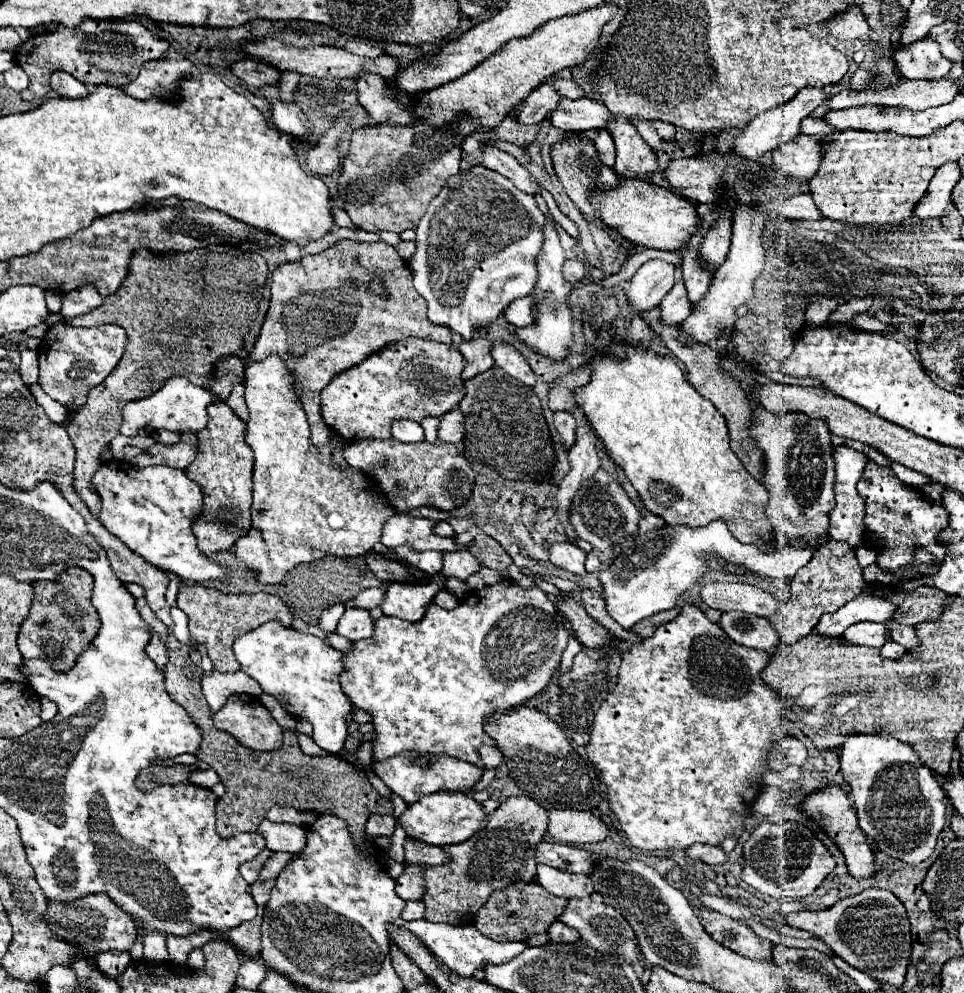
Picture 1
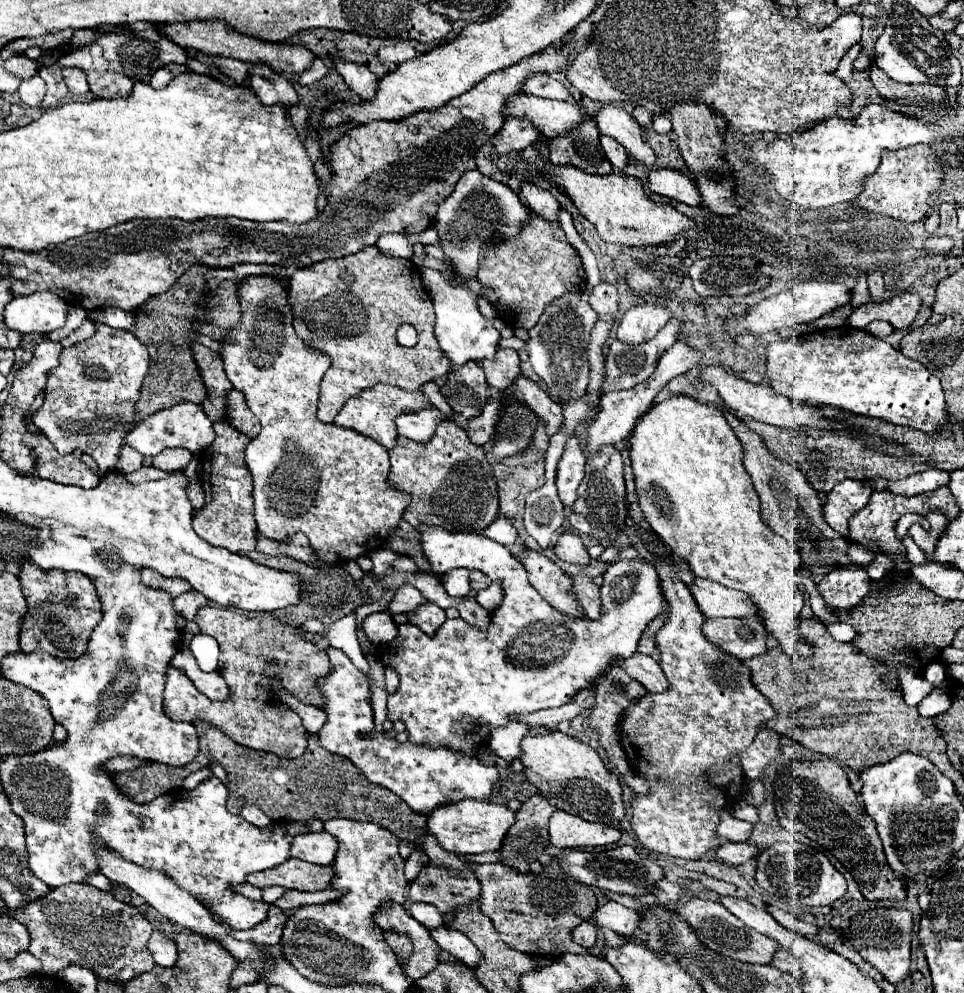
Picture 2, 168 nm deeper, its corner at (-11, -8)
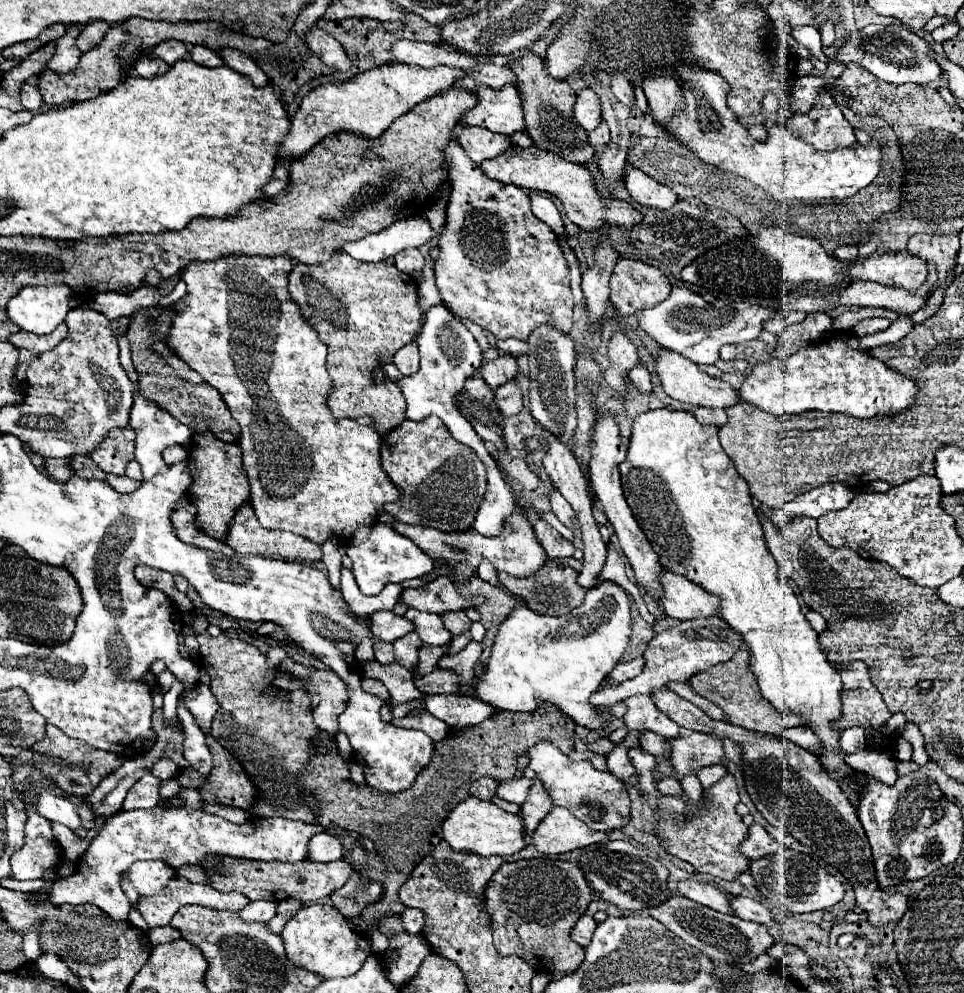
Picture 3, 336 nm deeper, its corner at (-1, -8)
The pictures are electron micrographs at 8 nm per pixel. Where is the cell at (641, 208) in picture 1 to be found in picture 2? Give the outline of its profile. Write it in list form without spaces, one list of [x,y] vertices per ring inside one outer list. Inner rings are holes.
[[[530,146],[528,150],[520,152],[520,160],[534,164],[538,172],[544,172],[554,184],[558,184],[568,198],[576,204],[578,212],[590,220],[600,238],[610,244],[622,244],[622,246],[656,246],[670,242],[674,236],[680,232],[692,228],[692,220],[674,210],[672,206],[662,206],[652,202],[638,178],[626,176],[626,174],[608,174],[608,176],[598,176],[598,174],[586,174],[574,166],[556,166],[544,160],[538,152],[538,148]]]

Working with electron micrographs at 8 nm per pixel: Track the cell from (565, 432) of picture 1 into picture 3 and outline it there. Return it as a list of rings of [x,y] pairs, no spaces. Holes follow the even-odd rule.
[[[552,486],[550,490],[550,506],[552,506],[552,512],[556,514],[556,518],[568,526],[568,528],[576,528],[576,520],[574,520],[574,510],[570,508],[570,504],[566,502],[566,498],[558,492],[556,486]]]

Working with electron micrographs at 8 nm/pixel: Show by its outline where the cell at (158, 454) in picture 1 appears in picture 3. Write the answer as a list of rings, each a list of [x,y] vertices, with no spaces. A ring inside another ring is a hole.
[[[106,474],[106,480],[110,482],[110,486],[112,486],[116,492],[122,492],[122,494],[128,494],[128,492],[134,492],[134,490],[140,488],[140,482],[138,482],[138,480],[130,480],[128,476]]]

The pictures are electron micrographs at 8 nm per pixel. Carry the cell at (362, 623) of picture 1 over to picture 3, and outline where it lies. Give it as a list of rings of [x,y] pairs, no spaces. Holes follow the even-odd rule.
[[[374,612],[370,616],[370,634],[380,642],[394,642],[410,630],[414,628],[404,616],[396,616],[392,612]]]

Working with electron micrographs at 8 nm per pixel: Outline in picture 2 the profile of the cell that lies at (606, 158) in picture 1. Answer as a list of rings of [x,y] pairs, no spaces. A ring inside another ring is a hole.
[[[600,136],[600,144],[602,144],[604,154],[606,154],[606,158],[610,160],[610,164],[612,164],[614,168],[622,170],[622,168],[626,166],[626,162],[628,162],[628,154],[626,154],[624,146],[618,144],[616,140],[608,138],[608,136]]]

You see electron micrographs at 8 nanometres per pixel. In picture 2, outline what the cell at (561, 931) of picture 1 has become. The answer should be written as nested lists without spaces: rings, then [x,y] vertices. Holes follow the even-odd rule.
[[[582,922],[574,932],[572,938],[576,944],[584,946],[584,948],[592,948],[596,942],[596,924],[592,922]]]

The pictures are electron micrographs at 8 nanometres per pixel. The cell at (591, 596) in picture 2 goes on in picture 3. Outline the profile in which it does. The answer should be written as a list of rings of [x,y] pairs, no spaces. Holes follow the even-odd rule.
[[[546,562],[546,568],[542,568],[542,572],[538,572],[538,576],[530,576],[530,580],[518,580],[516,576],[508,576],[506,572],[498,572],[502,584],[506,588],[510,588],[514,594],[522,596],[530,608],[534,608],[536,612],[548,614],[548,616],[558,616],[558,614],[566,614],[578,606],[582,606],[584,602],[584,594],[586,590],[578,584],[578,572],[570,566],[564,566],[560,562]]]

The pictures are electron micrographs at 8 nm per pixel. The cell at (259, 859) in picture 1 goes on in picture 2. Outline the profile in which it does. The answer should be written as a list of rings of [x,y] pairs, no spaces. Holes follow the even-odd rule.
[[[290,858],[284,864],[272,868],[248,874],[248,882],[260,890],[268,886],[282,886],[282,888],[294,888],[302,892],[312,890],[328,890],[336,872],[332,866],[316,866],[298,858]]]

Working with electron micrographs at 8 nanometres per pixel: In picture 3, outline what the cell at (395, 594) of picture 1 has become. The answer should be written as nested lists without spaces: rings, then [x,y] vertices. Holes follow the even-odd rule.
[[[410,608],[404,616],[414,624],[414,630],[424,644],[444,646],[450,642],[450,632],[444,628],[438,614],[426,614],[426,612]]]

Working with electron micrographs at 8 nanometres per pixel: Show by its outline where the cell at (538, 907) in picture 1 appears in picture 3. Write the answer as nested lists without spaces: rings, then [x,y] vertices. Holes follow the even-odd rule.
[[[534,858],[534,860],[518,860],[512,864],[502,864],[484,890],[486,912],[492,922],[494,946],[502,956],[520,956],[534,966],[536,972],[552,972],[558,970],[562,974],[574,972],[584,960],[584,948],[570,940],[570,930],[578,922],[578,918],[592,904],[592,892],[580,872],[578,864],[566,860],[550,860],[550,858]]]

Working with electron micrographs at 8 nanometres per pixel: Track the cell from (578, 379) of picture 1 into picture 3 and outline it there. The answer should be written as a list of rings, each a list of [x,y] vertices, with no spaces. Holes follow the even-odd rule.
[[[638,362],[634,368],[630,368],[630,374],[628,374],[630,382],[640,390],[640,392],[650,392],[652,390],[652,382],[650,382],[650,372],[648,368]]]

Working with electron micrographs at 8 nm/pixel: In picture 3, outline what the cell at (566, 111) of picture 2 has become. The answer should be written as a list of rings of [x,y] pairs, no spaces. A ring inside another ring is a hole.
[[[488,86],[474,88],[480,102],[466,114],[468,126],[484,126],[492,132],[514,134],[524,132],[524,112],[518,88],[506,86],[502,90],[494,90]]]

